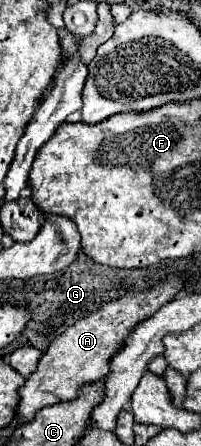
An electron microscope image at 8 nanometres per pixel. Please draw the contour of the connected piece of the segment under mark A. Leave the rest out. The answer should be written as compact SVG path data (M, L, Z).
M173 274L163 284L159 284L155 290L133 292L133 294L129 292L121 300L103 304L95 314L77 320L71 328L67 328L65 334L57 336L55 342L51 342L51 346L47 348L45 356L41 356L37 370L29 376L25 386L19 390L19 396L21 396L19 412L17 412L19 424L33 420L35 412L41 410L43 406L51 406L57 402L67 402L67 400L77 398L79 386L105 378L109 374L111 356L123 348L123 342L131 334L131 330L139 322L143 322L143 318L149 318L155 310L167 304L181 290L181 284L183 280L177 274Z

